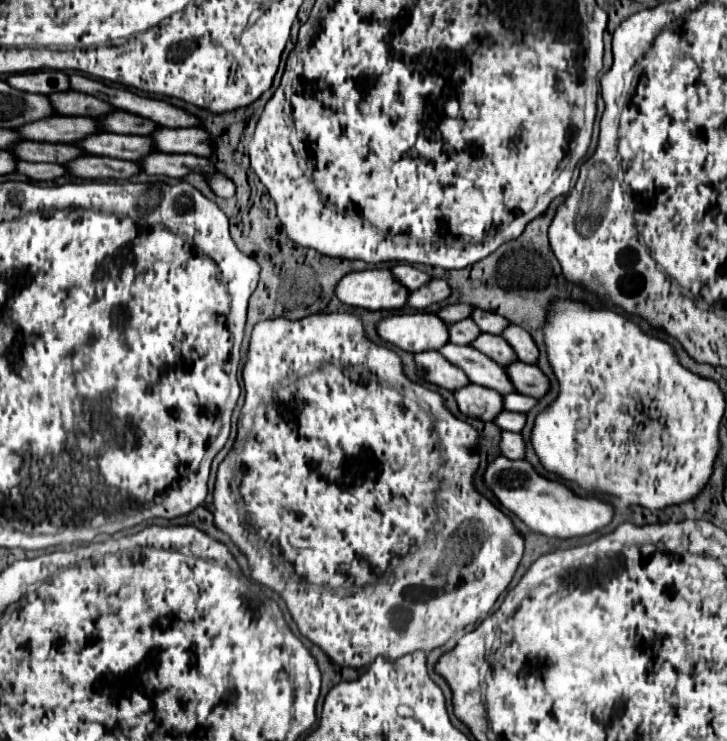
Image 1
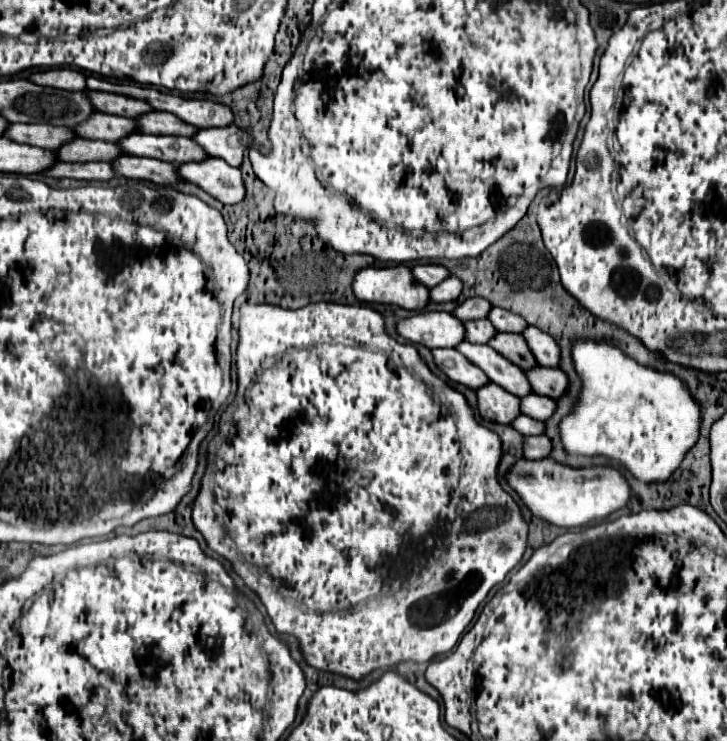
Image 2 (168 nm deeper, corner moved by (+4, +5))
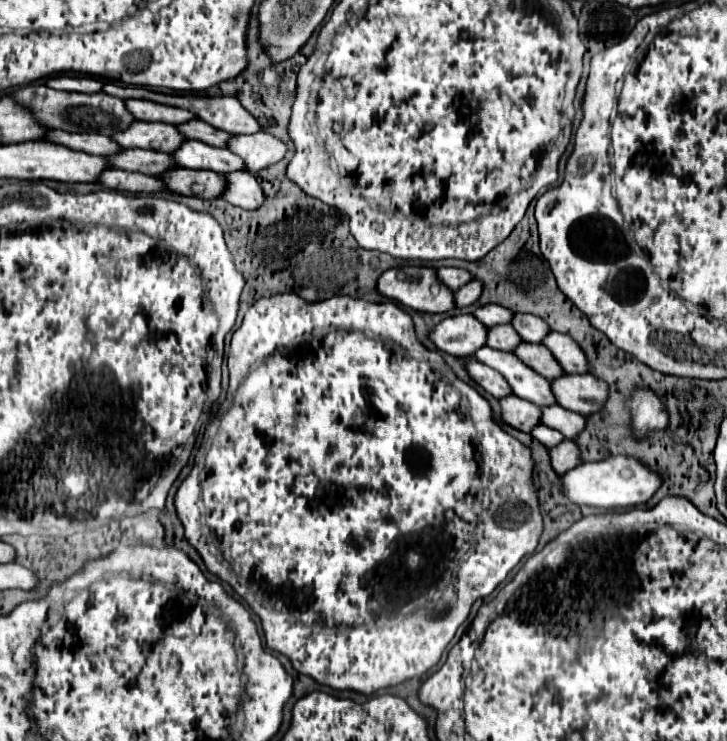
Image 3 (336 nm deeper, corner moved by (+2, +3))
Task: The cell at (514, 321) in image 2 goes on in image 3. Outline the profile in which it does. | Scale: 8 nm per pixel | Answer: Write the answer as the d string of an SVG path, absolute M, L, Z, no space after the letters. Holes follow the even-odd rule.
M526 313L514 315L512 325L520 333L520 337L528 343L542 343L542 337L546 337L546 333L550 333L548 325L536 315L526 315Z

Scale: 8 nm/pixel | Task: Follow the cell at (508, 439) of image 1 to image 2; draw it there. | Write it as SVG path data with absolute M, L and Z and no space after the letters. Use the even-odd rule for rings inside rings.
M546 435L524 437L524 457L526 459L544 459L550 453L550 439Z

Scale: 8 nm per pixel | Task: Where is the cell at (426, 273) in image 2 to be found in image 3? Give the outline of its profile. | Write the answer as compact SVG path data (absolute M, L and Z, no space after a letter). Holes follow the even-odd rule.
M450 267L448 269L438 269L438 275L444 281L444 285L450 287L452 291L460 289L462 285L466 285L466 283L470 283L474 279L474 275L468 273L466 269L450 269Z

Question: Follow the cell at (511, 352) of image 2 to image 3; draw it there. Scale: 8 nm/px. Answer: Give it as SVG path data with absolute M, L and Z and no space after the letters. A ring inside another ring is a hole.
M522 343L516 347L514 351L528 367L532 367L536 373L540 373L542 377L546 377L548 381L554 381L558 377L564 375L564 369L558 365L558 361L554 361L554 355L538 343Z

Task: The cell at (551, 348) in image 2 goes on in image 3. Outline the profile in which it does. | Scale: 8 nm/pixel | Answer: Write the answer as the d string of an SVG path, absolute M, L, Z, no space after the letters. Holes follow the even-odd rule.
M552 331L544 343L556 357L556 361L566 369L566 373L586 373L586 355L582 353L580 345L574 343L570 335Z

